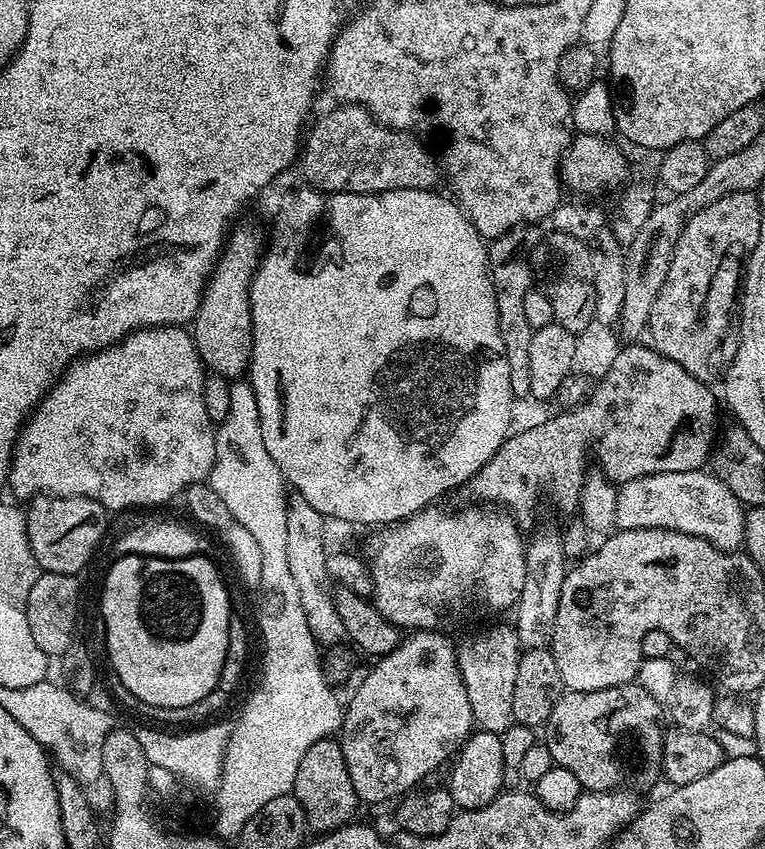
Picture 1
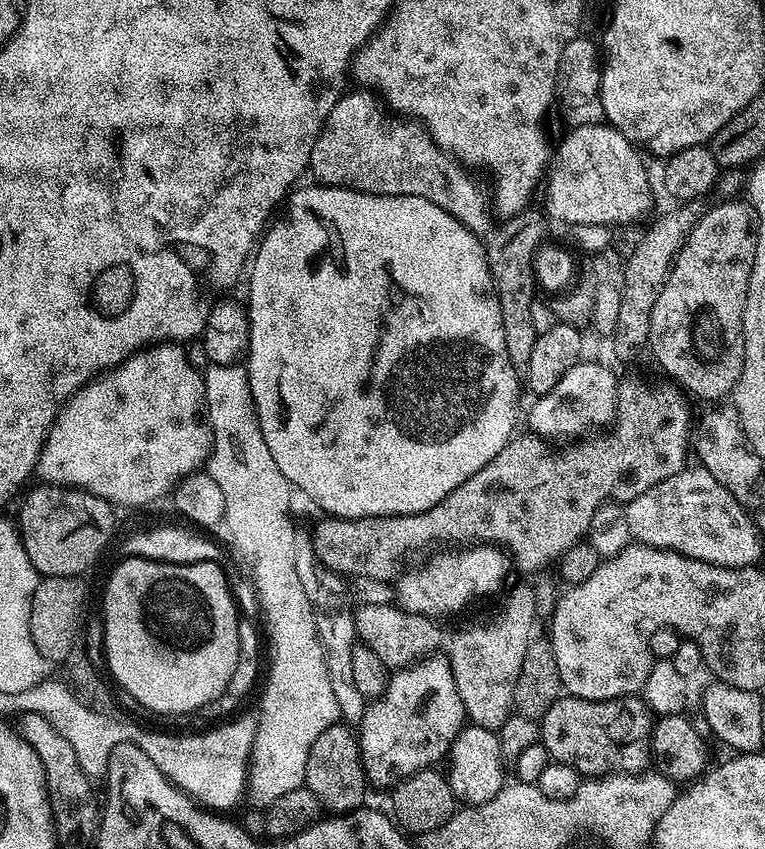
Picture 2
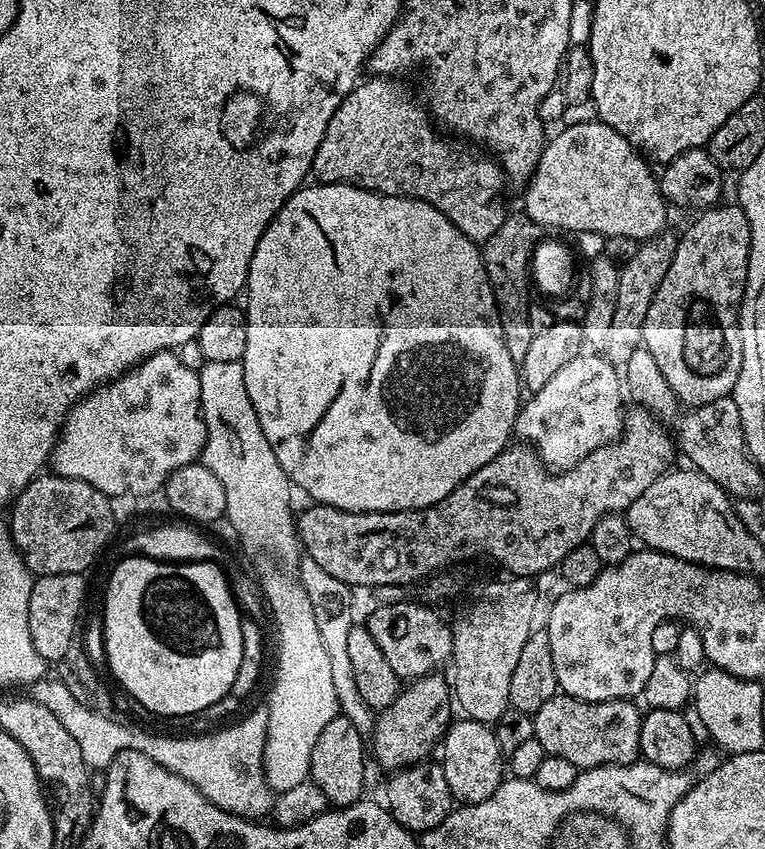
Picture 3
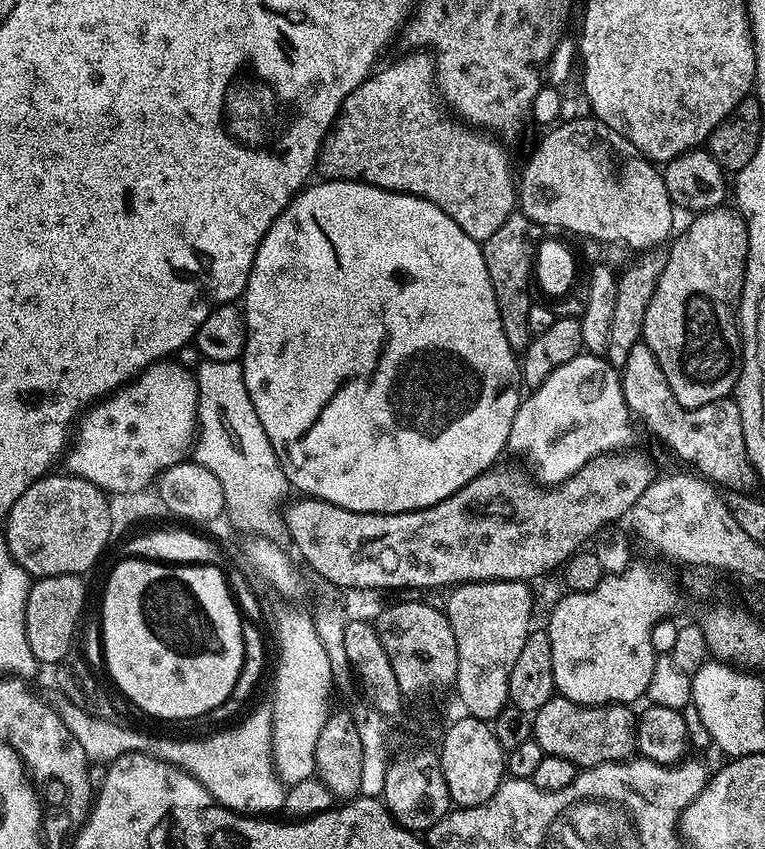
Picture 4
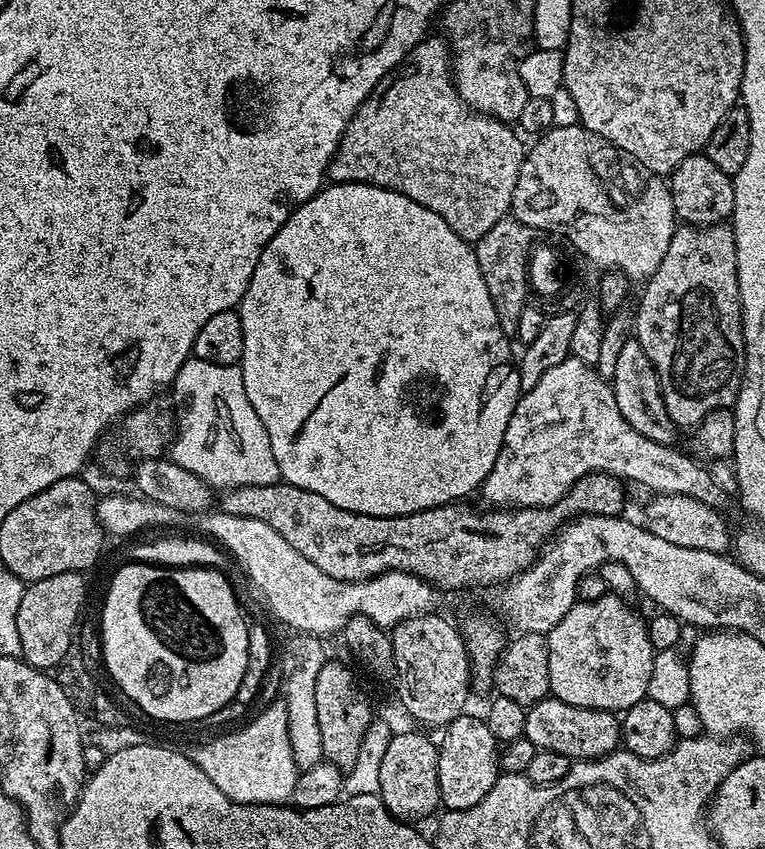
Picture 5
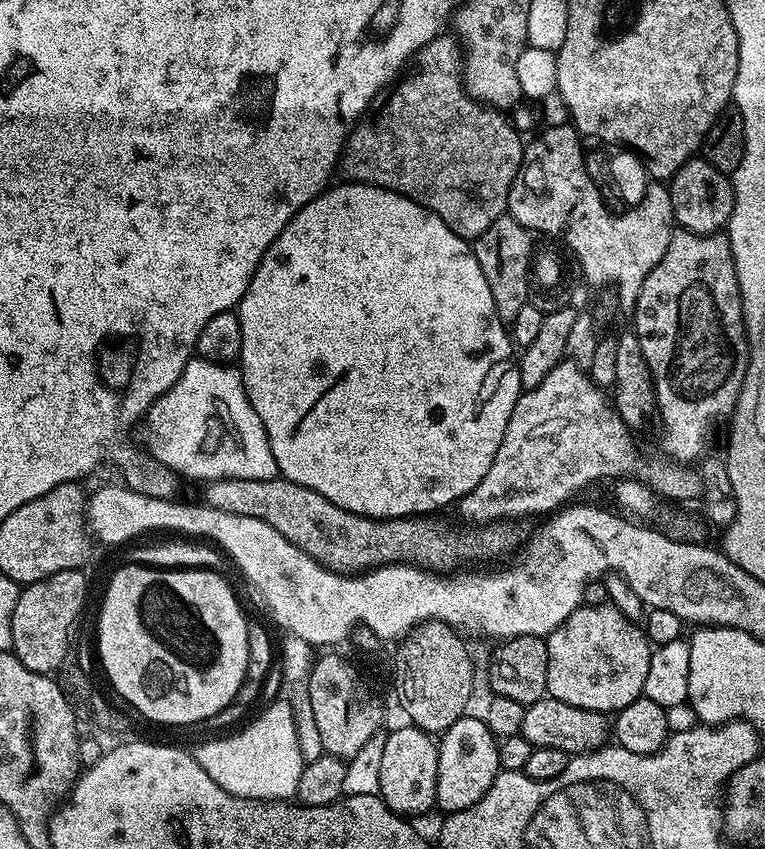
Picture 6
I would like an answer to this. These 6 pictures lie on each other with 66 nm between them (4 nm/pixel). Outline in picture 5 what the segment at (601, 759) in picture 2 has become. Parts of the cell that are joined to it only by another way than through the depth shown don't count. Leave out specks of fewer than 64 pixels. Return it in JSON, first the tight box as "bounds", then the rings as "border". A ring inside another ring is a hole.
{"bounds":[523,698,622,762],"border":[[[549,698],[540,700],[527,709],[523,735],[534,742],[537,750],[554,750],[558,754],[566,754],[573,762],[599,760],[601,756],[609,756],[621,747],[622,720],[615,712],[570,706],[561,700]]]}

